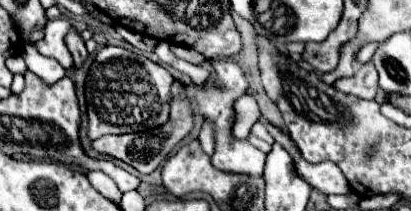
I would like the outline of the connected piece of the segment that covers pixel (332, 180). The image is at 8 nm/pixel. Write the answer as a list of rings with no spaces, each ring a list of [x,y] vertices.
[[[261,118],[261,122],[267,126],[269,134],[275,138],[275,142],[279,142],[283,148],[287,148],[287,152],[293,156],[293,162],[295,162],[295,168],[297,168],[297,174],[309,182],[313,188],[321,190],[323,194],[347,194],[351,188],[349,188],[349,182],[345,180],[343,172],[337,168],[337,164],[333,162],[321,162],[321,164],[307,164],[301,156],[301,152],[297,150],[297,144],[283,136],[275,126],[267,124],[265,118]]]

